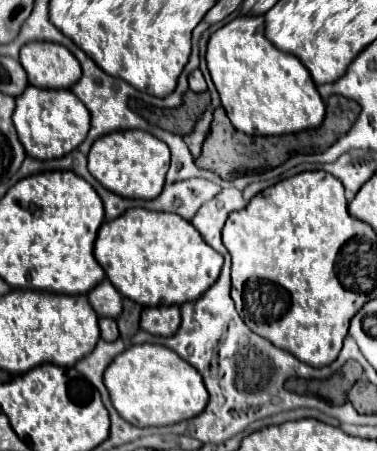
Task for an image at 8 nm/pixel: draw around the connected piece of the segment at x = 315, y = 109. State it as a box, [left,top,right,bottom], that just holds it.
[207,17,325,135]

